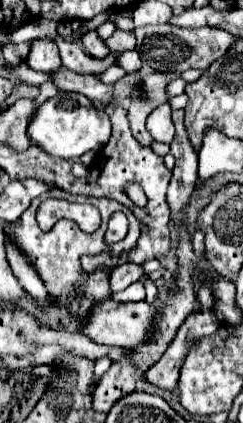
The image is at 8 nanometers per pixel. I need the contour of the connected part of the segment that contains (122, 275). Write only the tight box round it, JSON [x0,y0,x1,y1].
[109,259,159,293]

